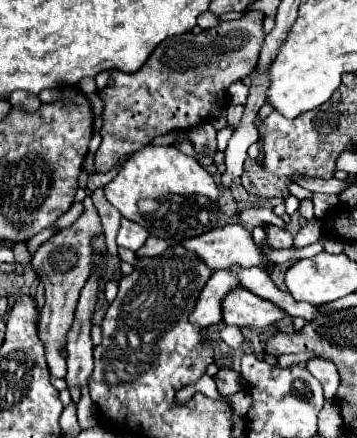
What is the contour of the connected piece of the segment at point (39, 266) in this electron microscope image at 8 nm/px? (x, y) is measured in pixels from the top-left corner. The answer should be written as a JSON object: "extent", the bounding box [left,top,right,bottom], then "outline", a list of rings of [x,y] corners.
{"extent":[29,197,103,377],"outline":[[[89,197],[83,201],[83,205],[85,205],[83,215],[71,227],[59,231],[49,241],[45,241],[29,261],[33,271],[47,285],[47,299],[39,317],[39,339],[45,343],[45,359],[53,377],[66,376],[67,365],[63,357],[63,347],[67,341],[69,325],[73,325],[73,315],[75,315],[75,307],[79,301],[79,293],[91,271],[91,263],[93,263],[91,237],[103,231],[97,209],[93,207]]]}

